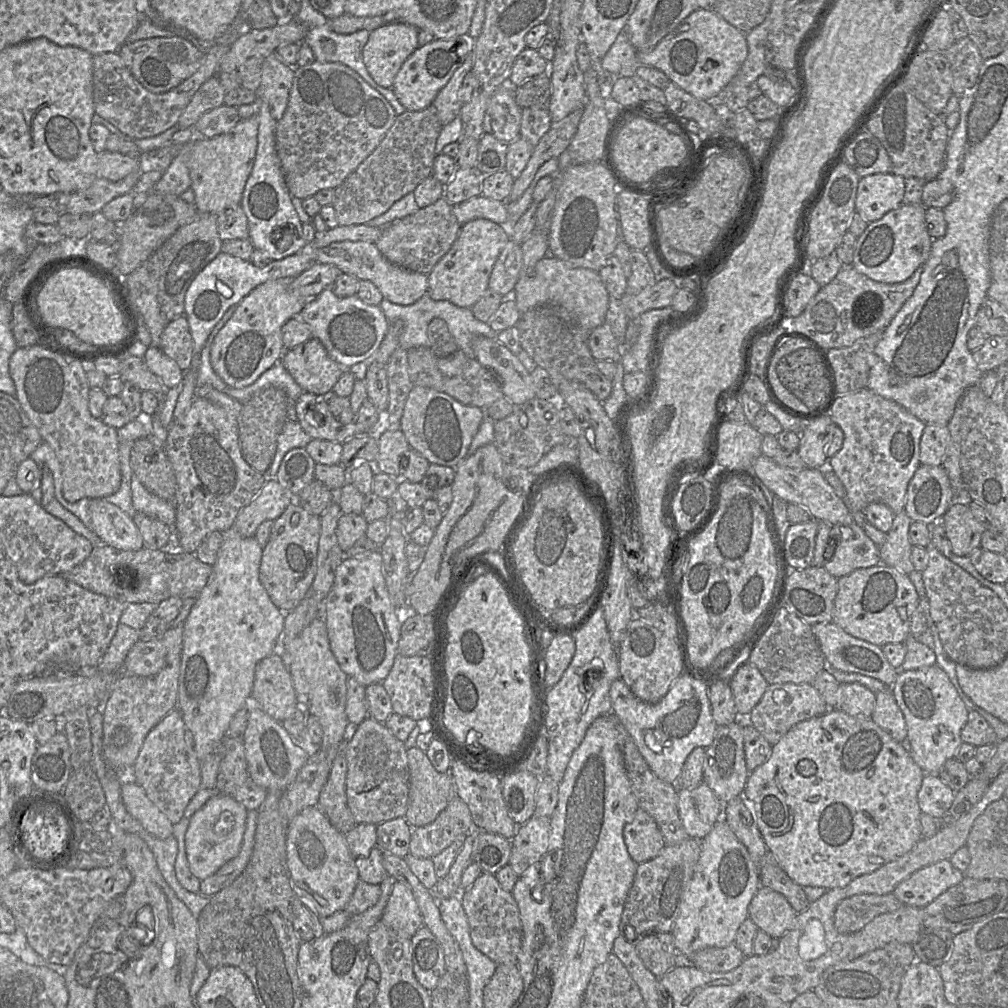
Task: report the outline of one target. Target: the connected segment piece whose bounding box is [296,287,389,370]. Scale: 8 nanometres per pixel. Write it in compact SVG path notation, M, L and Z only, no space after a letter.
M331 287L309 299L296 317L309 324L312 337L320 340L328 355L346 370L368 360L380 347L389 328L379 305L365 304L357 294L340 298Z

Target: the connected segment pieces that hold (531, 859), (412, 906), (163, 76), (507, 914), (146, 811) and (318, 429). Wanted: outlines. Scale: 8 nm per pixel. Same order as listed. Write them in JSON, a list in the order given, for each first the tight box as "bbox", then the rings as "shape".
[{"bbox":[508,815,550,877],"shape":[[[535,815],[519,827],[511,839],[508,863],[518,877],[546,853],[550,831],[550,818]]]},{"bbox":[381,881,423,939],"shape":[[[396,881],[383,911],[381,921],[402,938],[411,939],[423,925],[416,899],[404,883]]]},{"bbox":[117,36,204,93],"shape":[[[179,36],[154,37],[124,43],[117,51],[134,78],[152,93],[165,93],[192,76],[200,67],[204,54],[190,41]]]},{"bbox":[460,872,522,964],"shape":[[[482,872],[473,884],[460,892],[473,945],[499,964],[517,964],[522,942],[522,924],[518,905],[511,892],[502,889],[495,874]]]},{"bbox":[121,782,173,839],"shape":[[[136,782],[121,785],[121,798],[128,813],[138,820],[149,834],[158,839],[173,835],[173,824]]]},{"bbox":[296,392,365,443],"shape":[[[303,392],[296,401],[297,420],[312,439],[324,439],[344,443],[346,440],[365,434],[356,422],[342,424],[332,415],[326,397]]]}]

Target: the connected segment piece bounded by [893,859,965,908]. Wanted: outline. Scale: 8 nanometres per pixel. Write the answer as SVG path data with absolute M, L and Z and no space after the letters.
M950 859L941 860L911 874L896 886L893 894L904 905L924 908L964 877Z

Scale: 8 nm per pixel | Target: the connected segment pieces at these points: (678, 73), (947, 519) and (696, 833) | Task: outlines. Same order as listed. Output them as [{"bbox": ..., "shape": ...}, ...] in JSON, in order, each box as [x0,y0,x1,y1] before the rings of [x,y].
[{"bbox":[638,8,748,101],"shape":[[[713,8],[693,11],[651,51],[638,52],[641,64],[663,71],[671,82],[696,98],[716,101],[748,56],[746,34],[729,24]]]},{"bbox":[940,501,985,556],"shape":[[[954,501],[940,521],[953,554],[969,556],[974,549],[980,547],[985,528],[973,516],[966,501]]]},{"bbox":[678,782,722,839],"shape":[[[702,782],[694,789],[678,789],[678,811],[688,836],[703,839],[719,821],[722,803]]]}]

